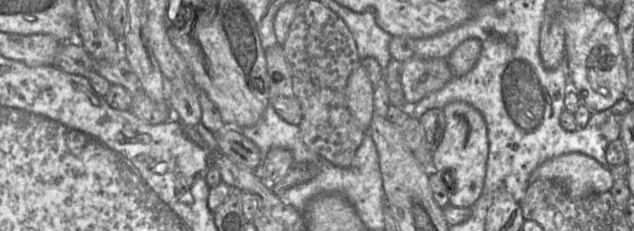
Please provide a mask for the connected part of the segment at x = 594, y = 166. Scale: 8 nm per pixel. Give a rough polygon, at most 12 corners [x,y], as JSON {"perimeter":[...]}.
{"perimeter":[[562,154],[530,177],[558,183],[572,199],[611,190],[594,158]]}

